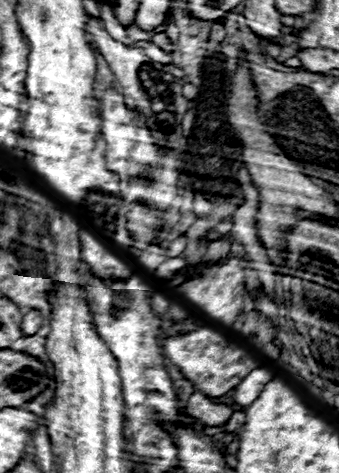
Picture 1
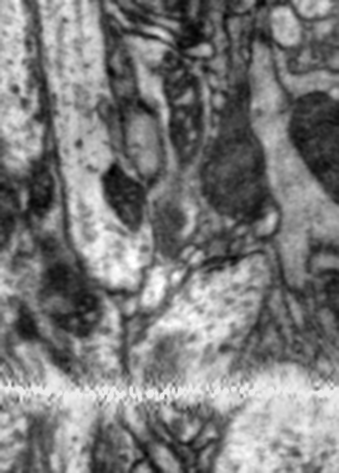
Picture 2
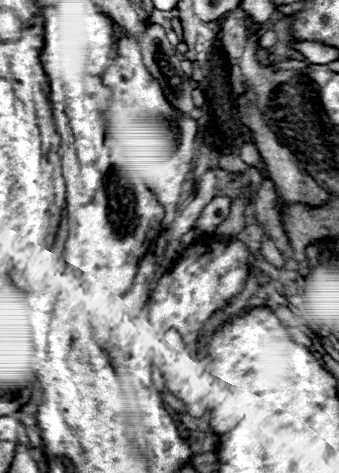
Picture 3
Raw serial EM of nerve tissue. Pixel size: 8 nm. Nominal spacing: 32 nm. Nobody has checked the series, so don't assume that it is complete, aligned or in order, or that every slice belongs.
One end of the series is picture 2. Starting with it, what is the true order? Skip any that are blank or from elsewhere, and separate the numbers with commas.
2, 1, 3

